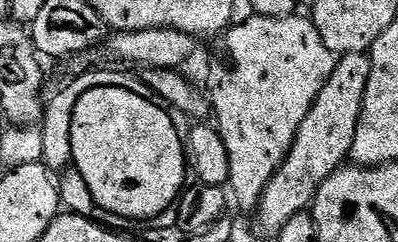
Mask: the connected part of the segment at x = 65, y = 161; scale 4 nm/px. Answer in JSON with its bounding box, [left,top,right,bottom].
[39,73,115,225]

